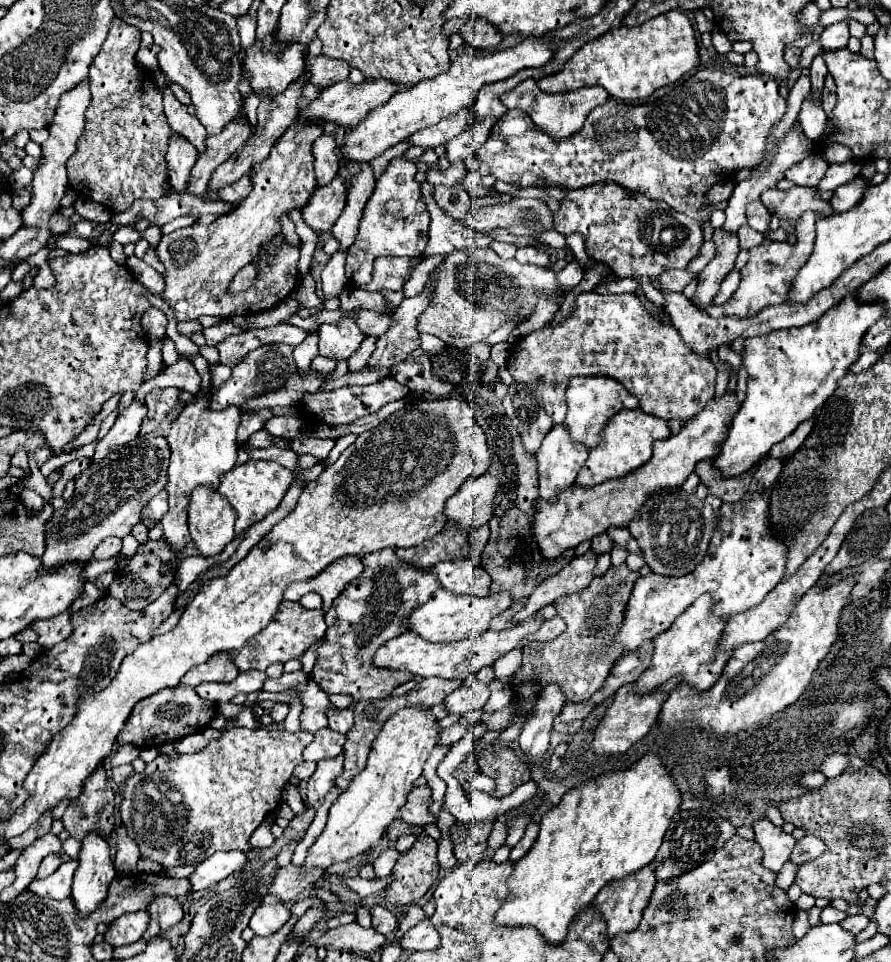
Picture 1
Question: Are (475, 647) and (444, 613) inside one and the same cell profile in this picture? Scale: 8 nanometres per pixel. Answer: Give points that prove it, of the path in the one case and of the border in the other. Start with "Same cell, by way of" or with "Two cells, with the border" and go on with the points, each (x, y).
Two cells, with the border (410, 629), (417, 632), (424, 640), (435, 643), (467, 640), (468, 638), (481, 636), (489, 630)

